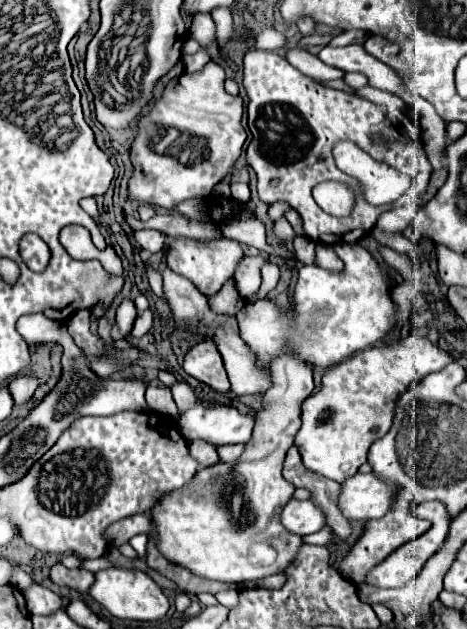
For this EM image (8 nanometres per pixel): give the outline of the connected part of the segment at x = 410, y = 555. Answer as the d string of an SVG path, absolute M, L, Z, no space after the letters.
M422 502L420 506L414 508L414 514L420 518L428 518L432 522L430 530L418 538L414 538L412 542L406 542L404 546L400 546L400 550L396 550L394 554L390 554L390 558L386 558L382 564L378 564L366 578L368 584L378 586L378 588L400 588L406 586L410 580L414 580L418 576L418 572L422 570L424 562L440 548L440 544L444 542L446 534L448 534L448 524L450 524L450 514L446 510L446 506L442 502Z

